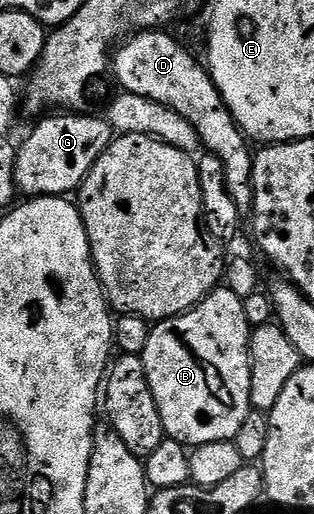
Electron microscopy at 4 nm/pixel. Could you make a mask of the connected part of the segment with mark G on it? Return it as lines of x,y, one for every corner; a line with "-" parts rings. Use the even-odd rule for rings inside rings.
100,114
45,115
45,120
24,141
19,141
16,150
16,187
25,197
67,197
79,189
94,162
98,162
114,139
112,123
103,115
96,115

